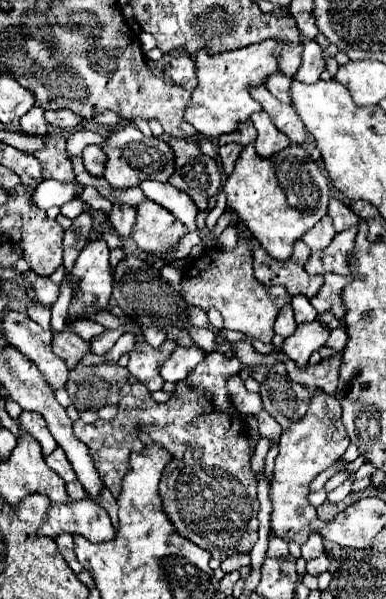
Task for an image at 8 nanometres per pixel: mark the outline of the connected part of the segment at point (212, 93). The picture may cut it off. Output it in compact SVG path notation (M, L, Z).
M267 39L231 53L215 53L209 55L205 49L195 53L195 71L197 71L197 87L191 91L191 99L187 103L185 119L191 123L197 133L205 135L205 139L217 139L219 135L231 133L237 129L237 123L249 119L257 113L257 101L251 99L249 87L263 85L265 79L277 71L277 57L273 55L277 47L275 39Z

